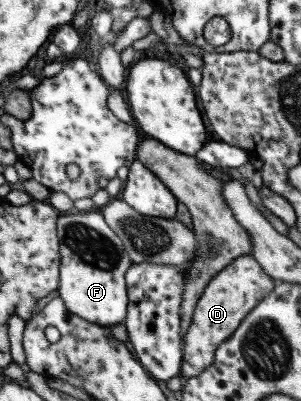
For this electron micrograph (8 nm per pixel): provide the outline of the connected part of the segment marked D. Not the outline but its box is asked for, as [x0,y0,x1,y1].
[180,255,275,378]

